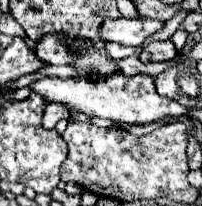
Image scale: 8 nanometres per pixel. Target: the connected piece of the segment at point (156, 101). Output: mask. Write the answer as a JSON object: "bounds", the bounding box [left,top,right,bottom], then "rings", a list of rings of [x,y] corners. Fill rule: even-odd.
{"bounds":[30,74,186,124],"rings":[[[110,74],[106,78],[42,78],[30,84],[32,92],[44,96],[48,102],[62,102],[64,106],[84,112],[86,116],[98,116],[98,118],[110,118],[124,124],[150,124],[154,120],[160,120],[164,116],[178,116],[186,114],[186,108],[182,108],[174,100],[166,100],[164,96],[158,96],[154,88],[154,78],[146,74],[138,76],[124,76],[124,74]]]}

